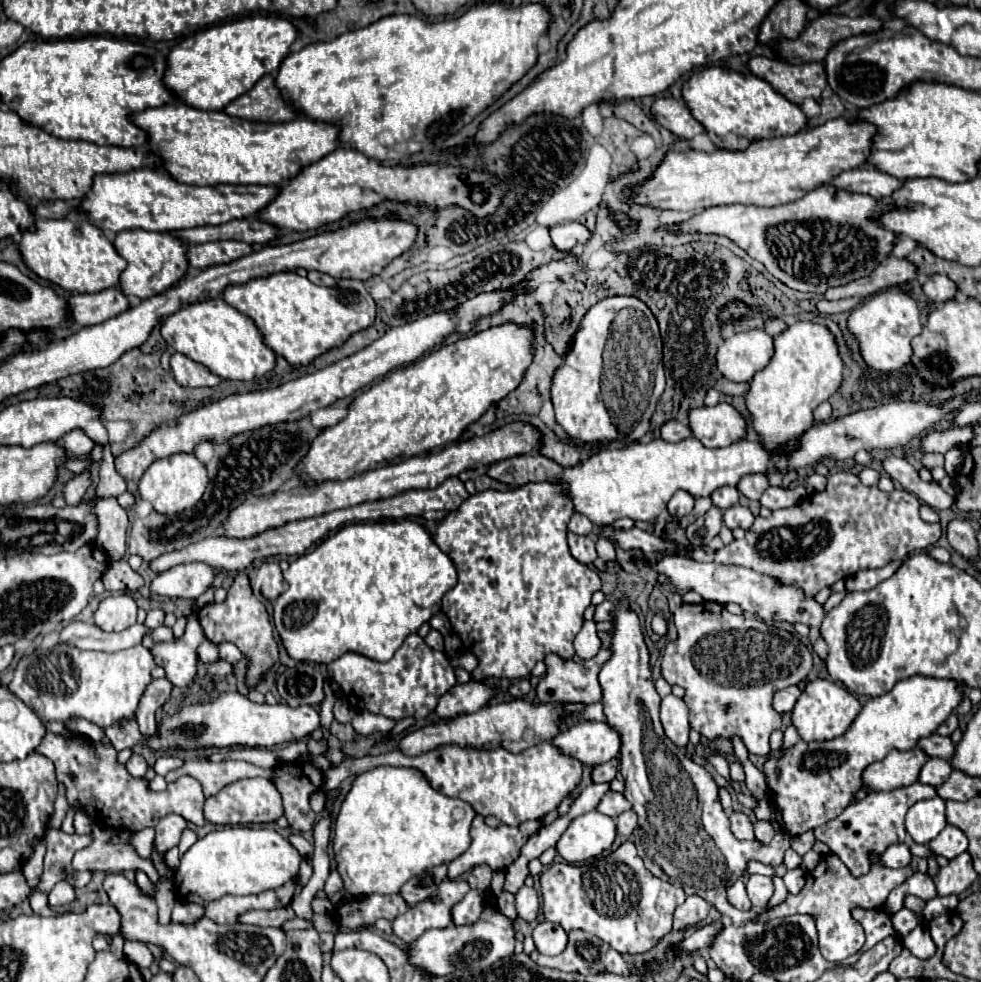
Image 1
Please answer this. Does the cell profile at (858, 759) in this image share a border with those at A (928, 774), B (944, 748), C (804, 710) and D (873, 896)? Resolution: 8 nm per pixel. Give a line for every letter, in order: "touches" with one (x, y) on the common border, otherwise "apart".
A: apart
B: touches (925, 736)
C: touches (838, 735)
D: apart

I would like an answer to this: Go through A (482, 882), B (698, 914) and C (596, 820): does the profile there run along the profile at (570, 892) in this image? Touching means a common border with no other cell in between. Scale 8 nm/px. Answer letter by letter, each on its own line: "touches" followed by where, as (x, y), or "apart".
A: apart
B: touches (675, 910)
C: touches (585, 860)

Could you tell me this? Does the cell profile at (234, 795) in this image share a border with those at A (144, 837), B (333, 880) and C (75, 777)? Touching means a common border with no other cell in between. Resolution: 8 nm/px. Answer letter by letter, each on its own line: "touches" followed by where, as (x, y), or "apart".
A: apart
B: apart
C: touches (202, 811)

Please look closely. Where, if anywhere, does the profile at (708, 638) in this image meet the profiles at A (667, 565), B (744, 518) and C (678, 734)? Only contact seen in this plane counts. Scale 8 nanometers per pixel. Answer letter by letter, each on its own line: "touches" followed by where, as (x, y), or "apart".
A: touches (754, 616)
B: apart
C: touches (688, 712)

